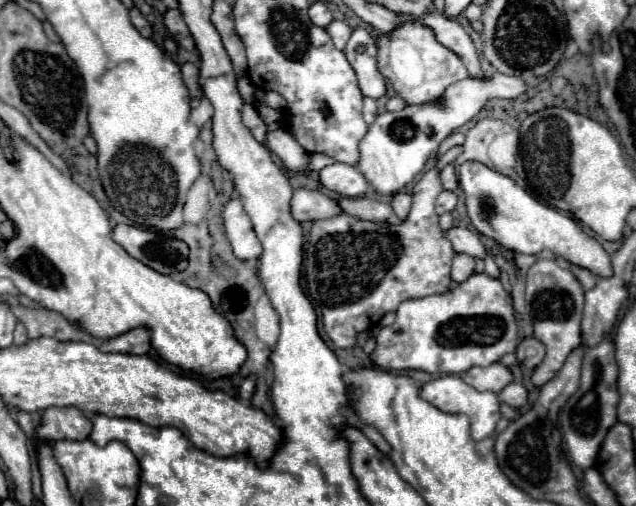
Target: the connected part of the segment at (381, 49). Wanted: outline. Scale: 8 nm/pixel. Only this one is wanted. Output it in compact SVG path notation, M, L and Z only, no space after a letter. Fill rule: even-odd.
M405 21L389 33L375 37L377 43L377 67L381 75L389 81L395 97L403 99L407 105L437 103L443 99L445 89L457 81L469 77L467 67L449 47L437 41L435 31L421 21Z

